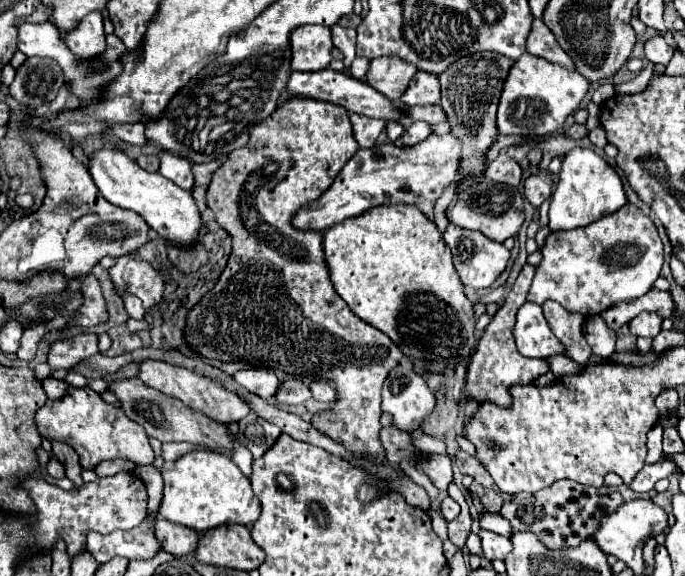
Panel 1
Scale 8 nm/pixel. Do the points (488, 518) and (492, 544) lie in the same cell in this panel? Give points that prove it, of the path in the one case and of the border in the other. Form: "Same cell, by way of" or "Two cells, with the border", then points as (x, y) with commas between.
Two cells, with the border (482, 530), (492, 531), (493, 533), (497, 533), (497, 535), (502, 535), (510, 538)

